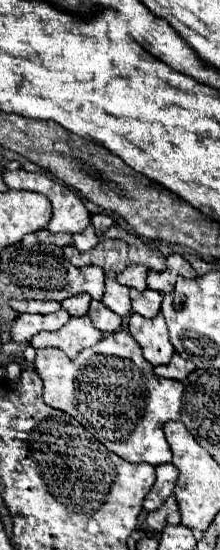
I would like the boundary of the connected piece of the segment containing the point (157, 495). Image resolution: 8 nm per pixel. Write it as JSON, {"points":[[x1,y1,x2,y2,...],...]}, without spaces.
{"points":[[161,464,155,470,157,470,157,480,143,502,143,508,147,512,163,506,163,502,173,494,173,486,177,480,177,468,173,464]]}

